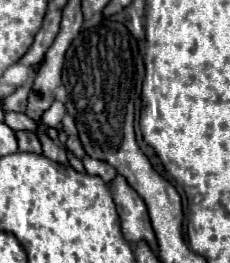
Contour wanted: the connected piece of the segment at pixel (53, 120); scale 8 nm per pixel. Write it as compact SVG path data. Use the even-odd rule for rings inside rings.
M54 100L52 106L42 114L42 122L48 126L58 126L62 122L62 116L66 114L66 108L60 100Z

